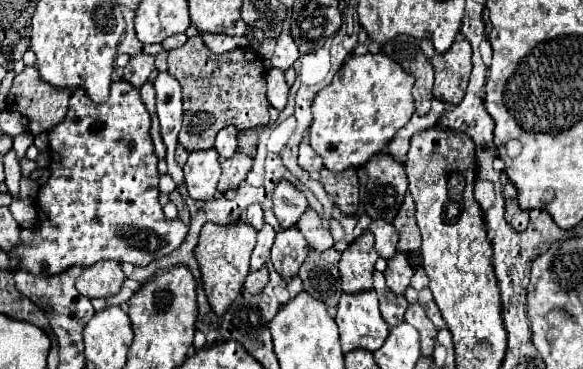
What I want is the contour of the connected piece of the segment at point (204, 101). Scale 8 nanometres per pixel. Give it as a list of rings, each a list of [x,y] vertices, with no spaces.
[[[194,36],[184,46],[168,50],[168,72],[182,86],[184,124],[178,136],[186,150],[212,148],[216,134],[230,124],[238,130],[268,124],[268,70],[262,56],[252,48],[234,48],[224,54],[214,54],[204,46],[202,36]]]

